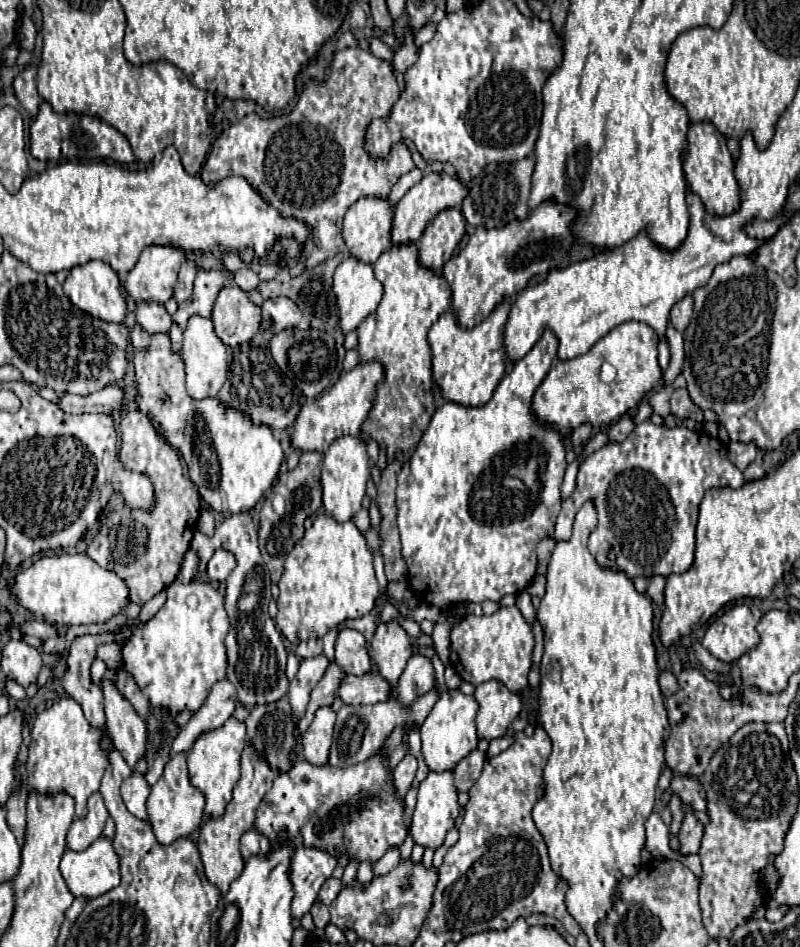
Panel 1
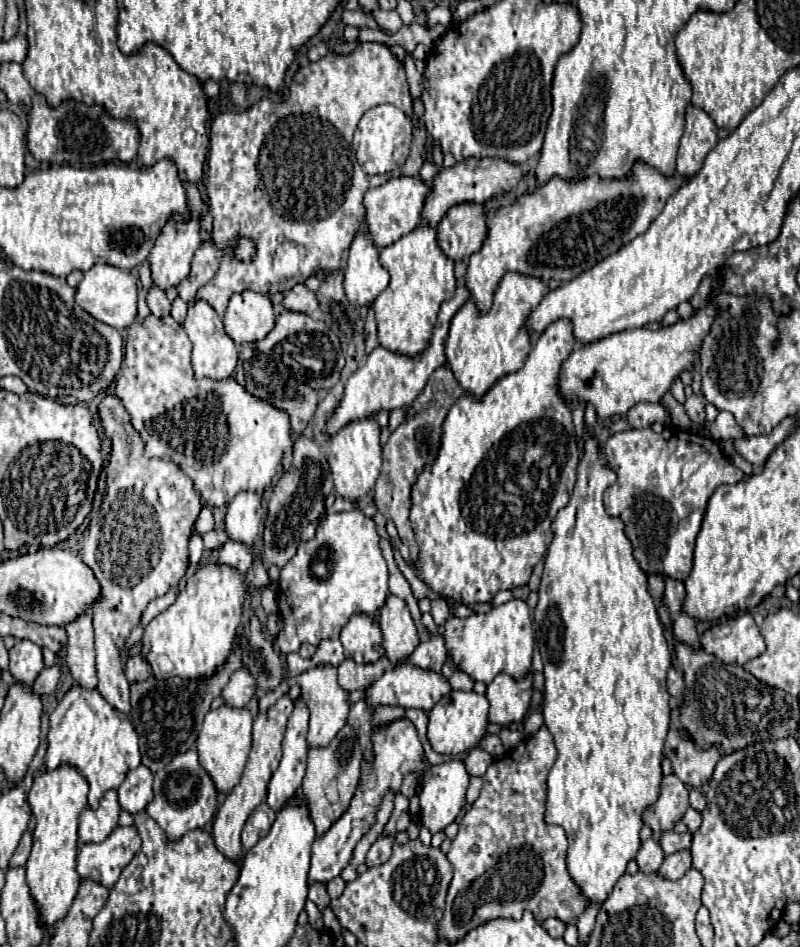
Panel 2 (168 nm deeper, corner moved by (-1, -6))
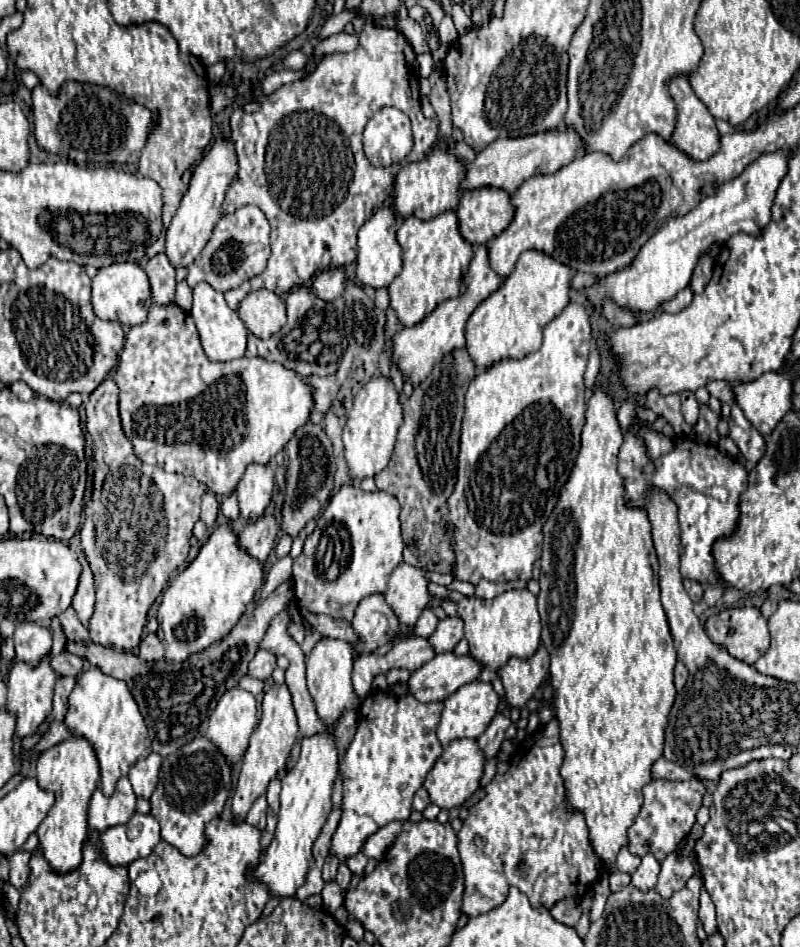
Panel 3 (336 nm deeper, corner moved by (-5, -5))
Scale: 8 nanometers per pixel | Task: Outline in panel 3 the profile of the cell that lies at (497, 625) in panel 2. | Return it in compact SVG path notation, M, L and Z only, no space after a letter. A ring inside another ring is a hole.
M509 590L493 600L463 598L457 602L457 616L465 622L469 656L493 672L507 664L509 658L531 658L539 648L541 620L537 614L537 598L529 590Z

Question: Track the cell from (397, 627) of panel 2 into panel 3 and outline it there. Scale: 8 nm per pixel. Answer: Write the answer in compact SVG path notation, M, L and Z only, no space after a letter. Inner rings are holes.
M401 562L389 578L385 600L393 608L401 626L411 628L421 610L429 604L427 580L419 568Z

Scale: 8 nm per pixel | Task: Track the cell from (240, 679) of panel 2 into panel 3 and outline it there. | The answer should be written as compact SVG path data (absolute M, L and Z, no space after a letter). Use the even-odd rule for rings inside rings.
M259 650L249 664L249 676L255 680L271 678L273 670L275 670L275 656L271 656L267 650Z

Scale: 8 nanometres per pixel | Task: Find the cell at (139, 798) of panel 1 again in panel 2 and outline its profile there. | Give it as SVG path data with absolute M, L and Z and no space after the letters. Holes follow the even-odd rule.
M139 765L131 769L121 783L119 791L119 803L125 811L129 813L139 813L143 811L151 801L153 801L153 773L145 765Z

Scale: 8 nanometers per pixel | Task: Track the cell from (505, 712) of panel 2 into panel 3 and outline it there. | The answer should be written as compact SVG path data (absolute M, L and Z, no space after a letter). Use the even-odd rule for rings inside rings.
M543 646L529 658L529 660L519 660L511 658L501 670L499 678L505 688L503 702L509 704L511 708L525 708L527 700L537 692L545 676L549 674L549 656Z

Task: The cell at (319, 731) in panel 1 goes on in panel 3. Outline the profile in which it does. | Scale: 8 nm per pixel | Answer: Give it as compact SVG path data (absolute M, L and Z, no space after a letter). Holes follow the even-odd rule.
M323 638L321 642L315 644L313 652L305 660L307 664L307 688L313 696L315 708L319 718L327 726L339 724L341 716L347 710L357 710L361 698L355 694L353 684L351 684L351 668L353 668L353 650L351 644L345 640L333 640L333 638Z

